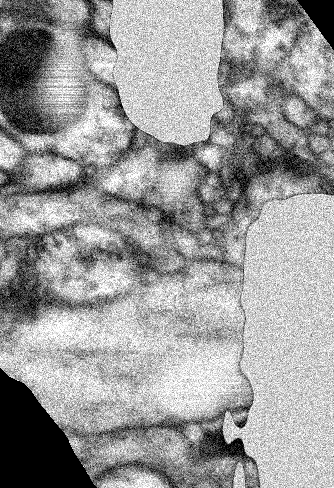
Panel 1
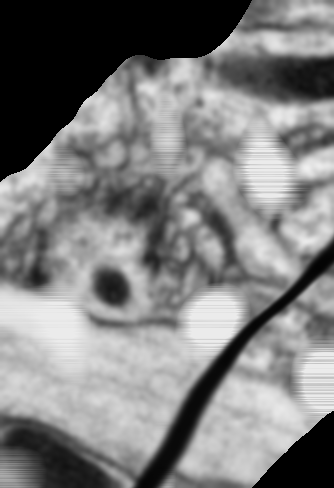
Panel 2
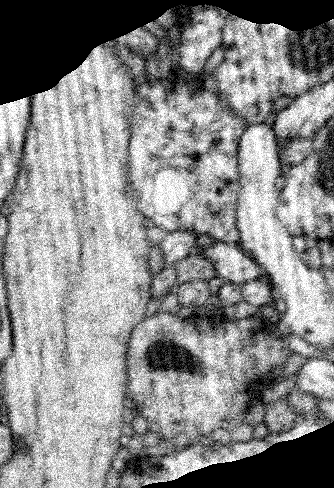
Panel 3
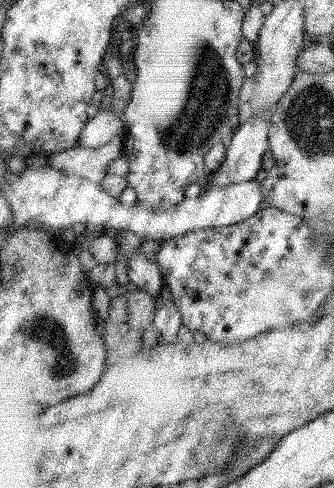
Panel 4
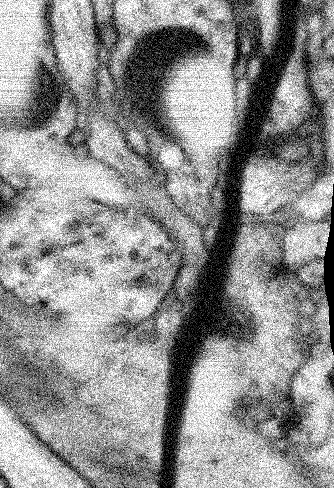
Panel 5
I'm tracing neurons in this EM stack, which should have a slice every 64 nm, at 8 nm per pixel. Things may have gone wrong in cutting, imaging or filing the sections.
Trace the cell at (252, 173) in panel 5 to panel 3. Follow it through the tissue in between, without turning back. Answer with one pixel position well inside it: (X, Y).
(311, 313)

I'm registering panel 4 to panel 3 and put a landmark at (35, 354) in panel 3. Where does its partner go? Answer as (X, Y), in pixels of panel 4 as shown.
(110, 478)

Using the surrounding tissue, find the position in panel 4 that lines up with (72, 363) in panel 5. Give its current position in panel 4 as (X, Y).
(237, 384)

